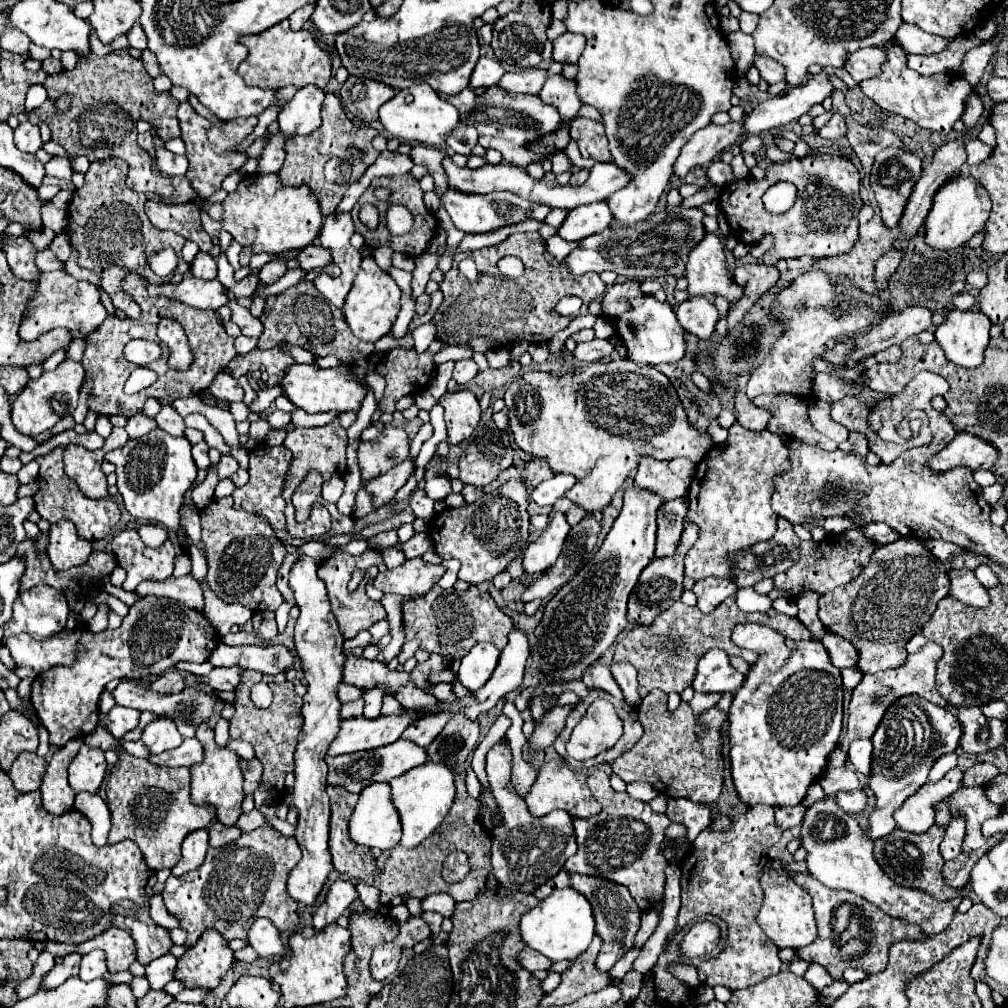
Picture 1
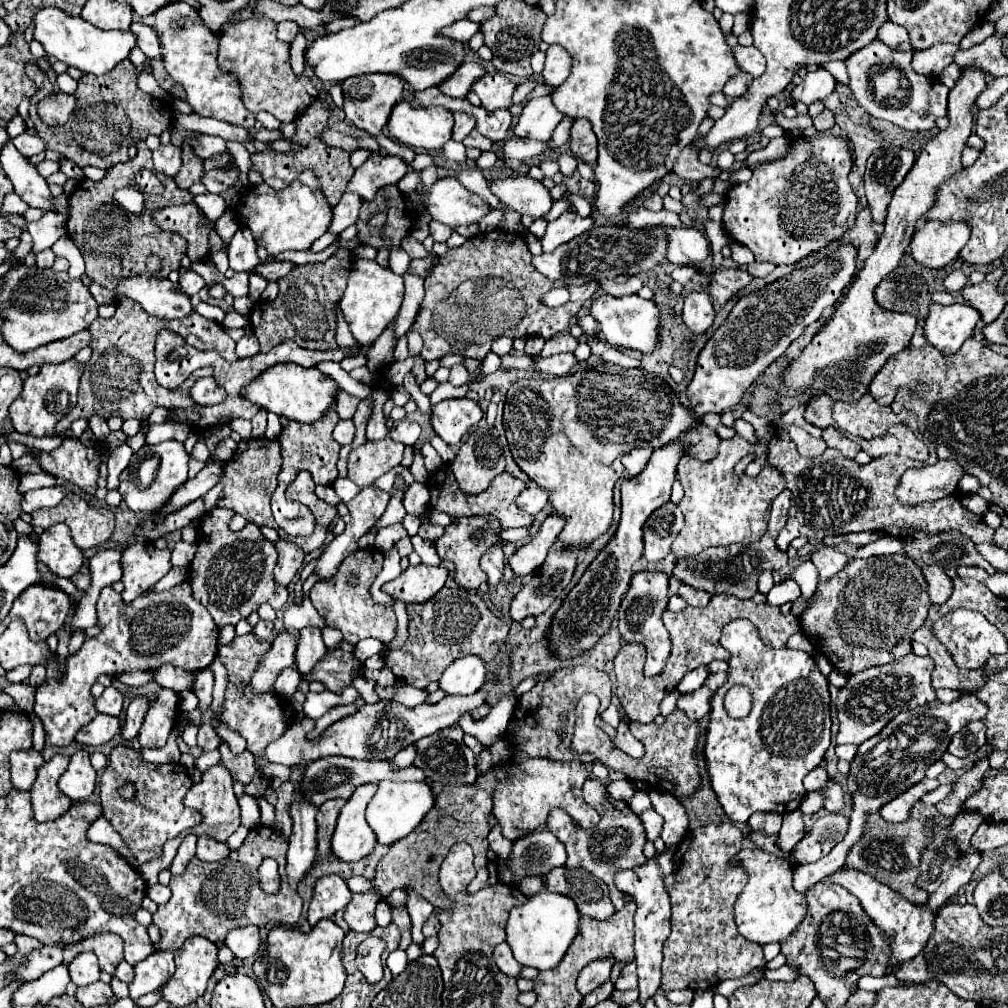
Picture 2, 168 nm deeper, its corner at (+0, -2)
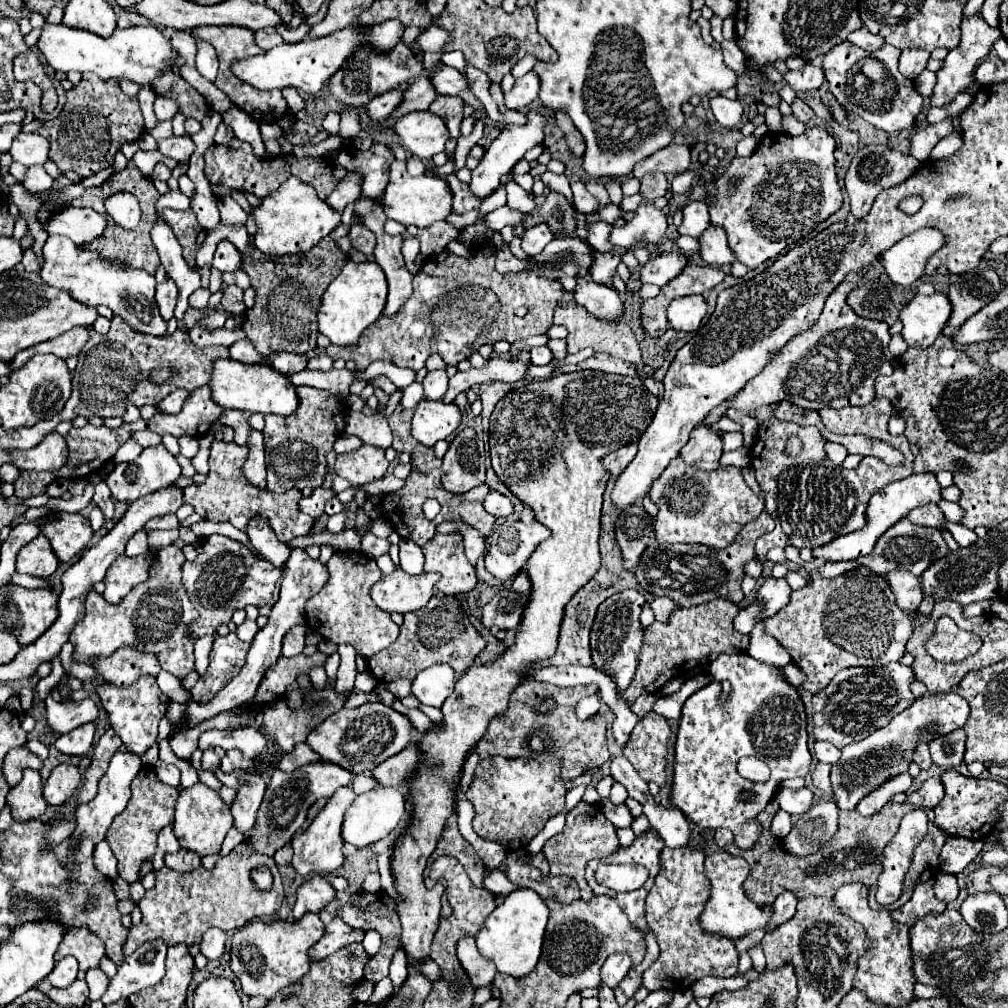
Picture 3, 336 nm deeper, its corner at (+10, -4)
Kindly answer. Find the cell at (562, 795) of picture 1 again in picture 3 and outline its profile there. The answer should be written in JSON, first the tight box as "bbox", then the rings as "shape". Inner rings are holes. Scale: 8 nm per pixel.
{"bbox":[467,757,565,851],"shape":[[[487,757],[479,763],[475,771],[475,781],[471,789],[467,791],[467,799],[475,807],[475,819],[473,829],[479,837],[487,841],[495,841],[505,847],[505,851],[519,851],[525,847],[535,835],[539,835],[547,823],[549,817],[561,813],[565,809],[565,781],[561,779],[561,765],[557,761],[537,763],[533,759],[505,759],[505,757]]]}

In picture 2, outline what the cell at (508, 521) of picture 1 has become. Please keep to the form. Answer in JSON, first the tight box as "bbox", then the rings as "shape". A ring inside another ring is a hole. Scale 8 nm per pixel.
{"bbox":[435,515,501,589],"shape":[[[481,515],[481,517],[463,517],[459,519],[459,523],[449,525],[445,529],[445,535],[441,539],[435,541],[435,549],[437,555],[441,559],[449,559],[455,565],[455,583],[463,589],[479,589],[481,583],[487,581],[487,575],[483,575],[481,567],[479,567],[479,555],[483,555],[483,551],[487,551],[487,547],[491,547],[491,543],[501,541],[495,531],[501,531],[499,523],[495,523],[495,519],[491,515]]]}

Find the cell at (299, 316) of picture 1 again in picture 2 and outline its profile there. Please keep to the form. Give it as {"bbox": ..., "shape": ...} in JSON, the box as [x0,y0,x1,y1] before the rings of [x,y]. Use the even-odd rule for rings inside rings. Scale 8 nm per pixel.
{"bbox":[249,249,351,353],"shape":[[[337,249],[327,261],[295,265],[291,273],[277,279],[279,295],[273,301],[257,301],[249,313],[249,325],[261,343],[261,353],[271,351],[285,339],[295,341],[303,349],[335,349],[335,305],[345,291],[351,263],[351,255],[345,249]]]}

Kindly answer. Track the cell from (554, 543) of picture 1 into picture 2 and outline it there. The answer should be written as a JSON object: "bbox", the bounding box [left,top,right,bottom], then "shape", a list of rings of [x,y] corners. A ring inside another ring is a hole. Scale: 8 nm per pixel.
{"bbox":[509,515,563,575],"shape":[[[549,515],[545,521],[539,525],[539,529],[531,535],[529,543],[519,547],[511,557],[509,557],[509,567],[513,569],[515,575],[531,575],[535,573],[541,565],[543,559],[547,557],[549,549],[553,547],[557,535],[563,529],[563,517],[561,515]]]}

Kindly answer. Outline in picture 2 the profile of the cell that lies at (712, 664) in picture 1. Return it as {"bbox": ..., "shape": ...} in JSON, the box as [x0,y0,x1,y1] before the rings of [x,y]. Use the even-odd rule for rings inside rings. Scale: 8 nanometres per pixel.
{"bbox":[677,667,709,693],"shape":[[[699,667],[699,669],[687,673],[687,675],[679,681],[677,691],[679,691],[679,693],[691,693],[691,691],[699,689],[699,687],[703,685],[703,679],[707,679],[707,675],[709,675],[707,667]]]}

